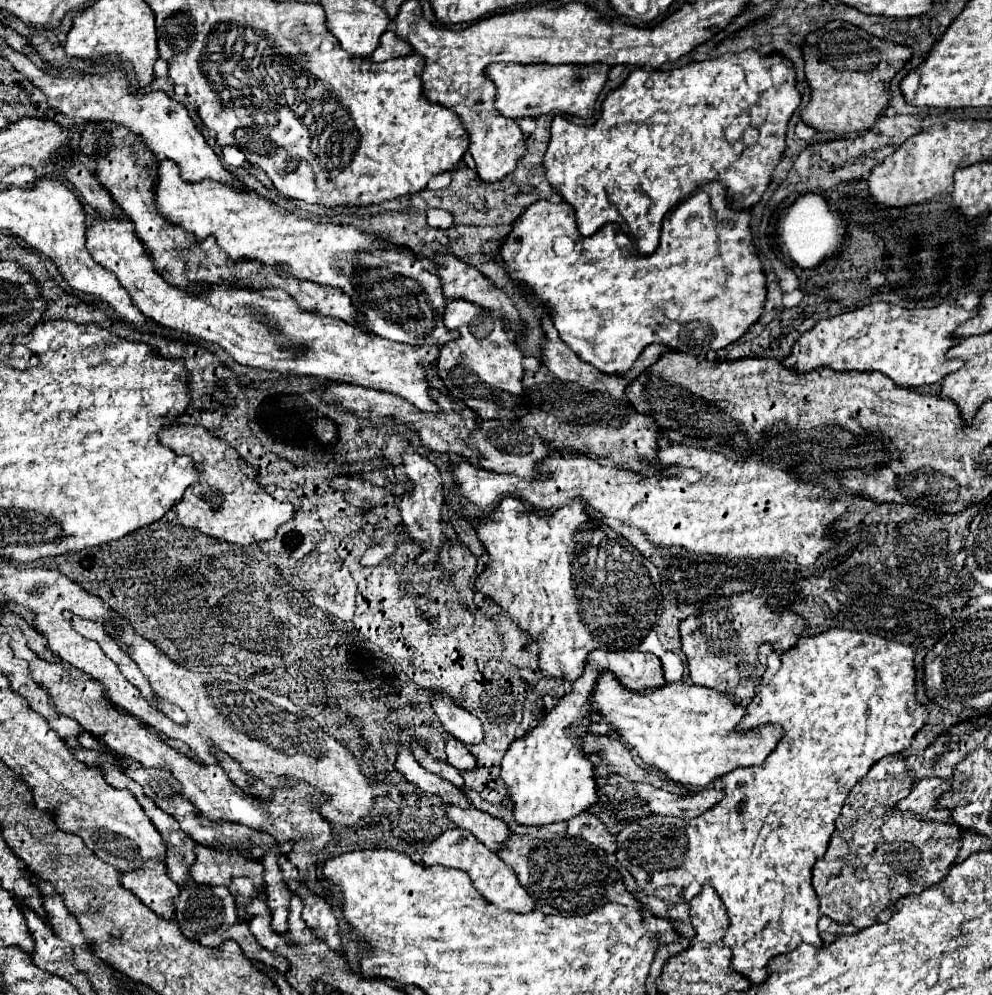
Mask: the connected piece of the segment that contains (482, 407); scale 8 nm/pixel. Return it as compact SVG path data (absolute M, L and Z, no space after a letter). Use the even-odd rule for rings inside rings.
M455 299L445 305L445 327L451 331L459 331L459 339L453 339L439 347L439 359L437 359L437 371L443 379L445 387L451 391L453 397L463 399L467 407L471 407L481 419L517 419L527 413L521 401L521 375L523 375L523 353L511 339L511 335L505 331L505 323L493 315L491 311L473 305L465 299Z

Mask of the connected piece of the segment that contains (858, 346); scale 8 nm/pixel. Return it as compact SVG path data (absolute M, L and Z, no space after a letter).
M885 301L871 303L857 311L819 321L813 329L805 331L791 347L791 357L795 359L791 369L797 373L809 373L817 367L829 367L833 371L879 371L889 379L893 379L897 387L917 389L919 385L933 385L963 365L961 361L947 361L945 351L955 345L953 331L973 315L975 315L975 309L963 311L961 307L951 307L951 305L909 311Z

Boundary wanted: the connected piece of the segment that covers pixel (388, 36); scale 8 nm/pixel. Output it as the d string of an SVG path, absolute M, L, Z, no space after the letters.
M385 31L379 39L379 47L371 55L371 61L387 61L409 53L411 53L411 47L405 41L401 41L393 31Z

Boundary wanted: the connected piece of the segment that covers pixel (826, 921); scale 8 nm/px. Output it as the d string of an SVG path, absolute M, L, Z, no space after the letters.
M825 915L819 919L819 933L821 933L823 943L831 943L833 937L839 935L839 933L855 933L855 931L857 931L857 927L833 923L833 919L829 919L829 917L825 917Z

